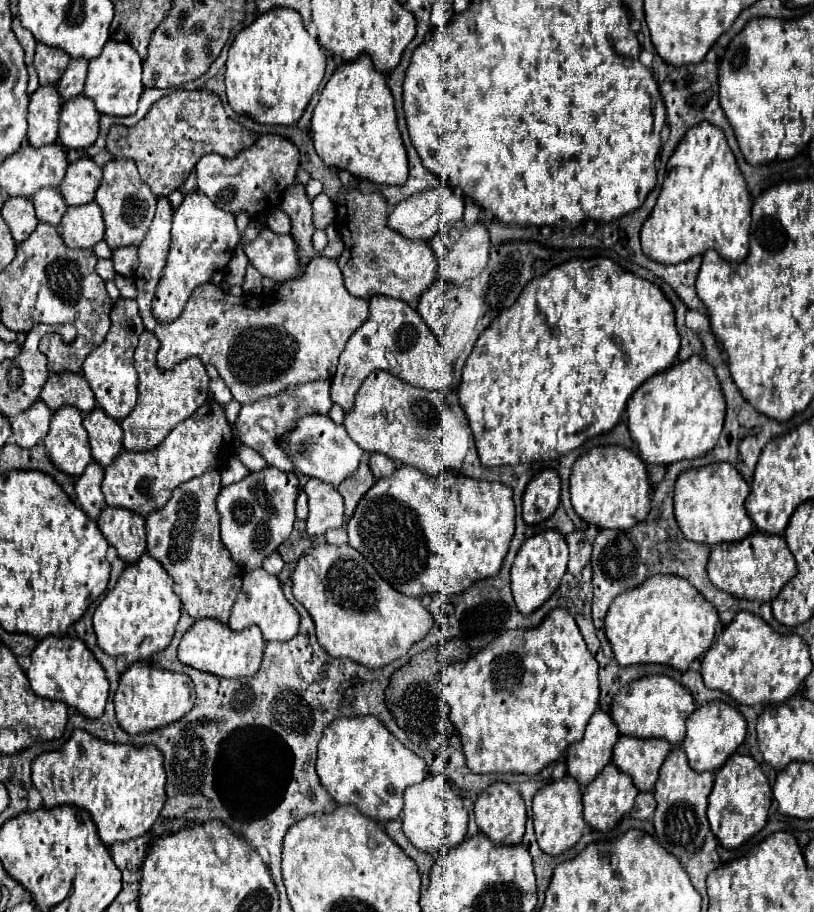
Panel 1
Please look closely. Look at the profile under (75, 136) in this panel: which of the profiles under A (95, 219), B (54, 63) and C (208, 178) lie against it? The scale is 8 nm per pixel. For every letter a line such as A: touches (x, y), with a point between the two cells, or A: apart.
A: apart
B: apart
C: apart

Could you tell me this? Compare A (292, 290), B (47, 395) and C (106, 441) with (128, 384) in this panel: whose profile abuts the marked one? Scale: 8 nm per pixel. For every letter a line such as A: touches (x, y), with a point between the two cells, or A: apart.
A: touches (139, 314)
B: touches (89, 387)
C: touches (107, 414)

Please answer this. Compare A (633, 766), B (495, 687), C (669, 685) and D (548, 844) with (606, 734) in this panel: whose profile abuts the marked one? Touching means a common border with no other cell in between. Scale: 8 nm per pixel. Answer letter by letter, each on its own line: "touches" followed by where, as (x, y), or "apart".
A: touches (613, 747)
B: touches (583, 732)
C: touches (614, 722)
D: touches (575, 779)

